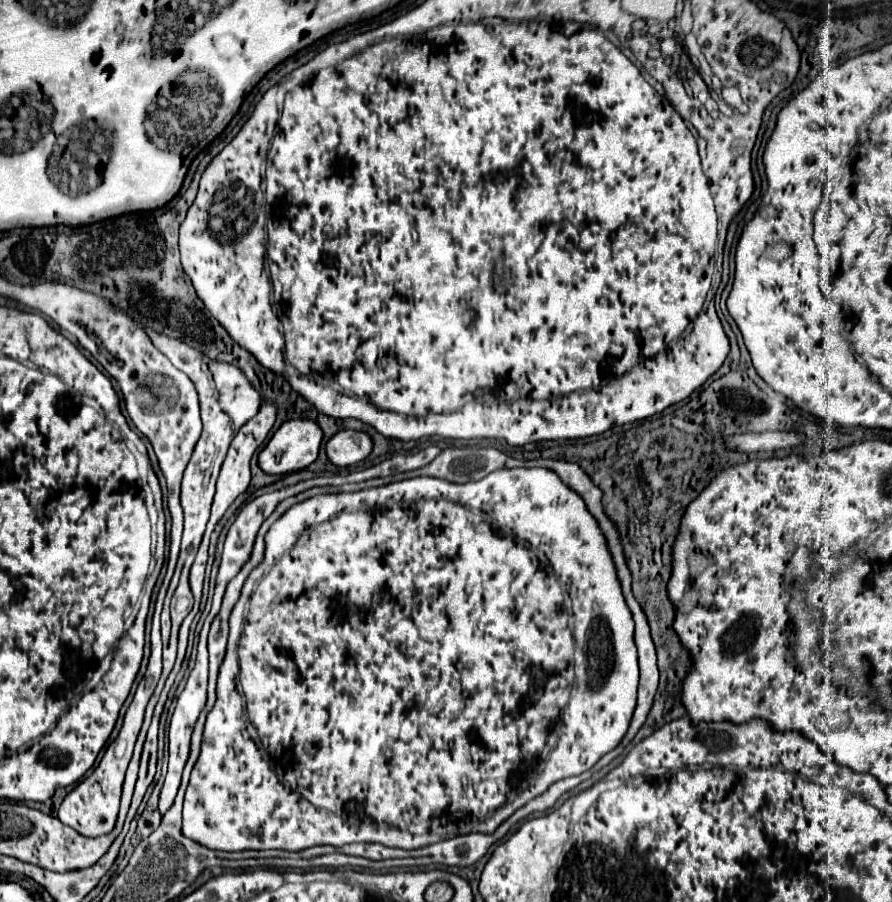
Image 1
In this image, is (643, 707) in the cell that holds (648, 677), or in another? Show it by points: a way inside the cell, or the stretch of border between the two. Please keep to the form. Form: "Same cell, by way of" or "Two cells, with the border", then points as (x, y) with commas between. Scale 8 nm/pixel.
Same cell, by way of (643, 692)

